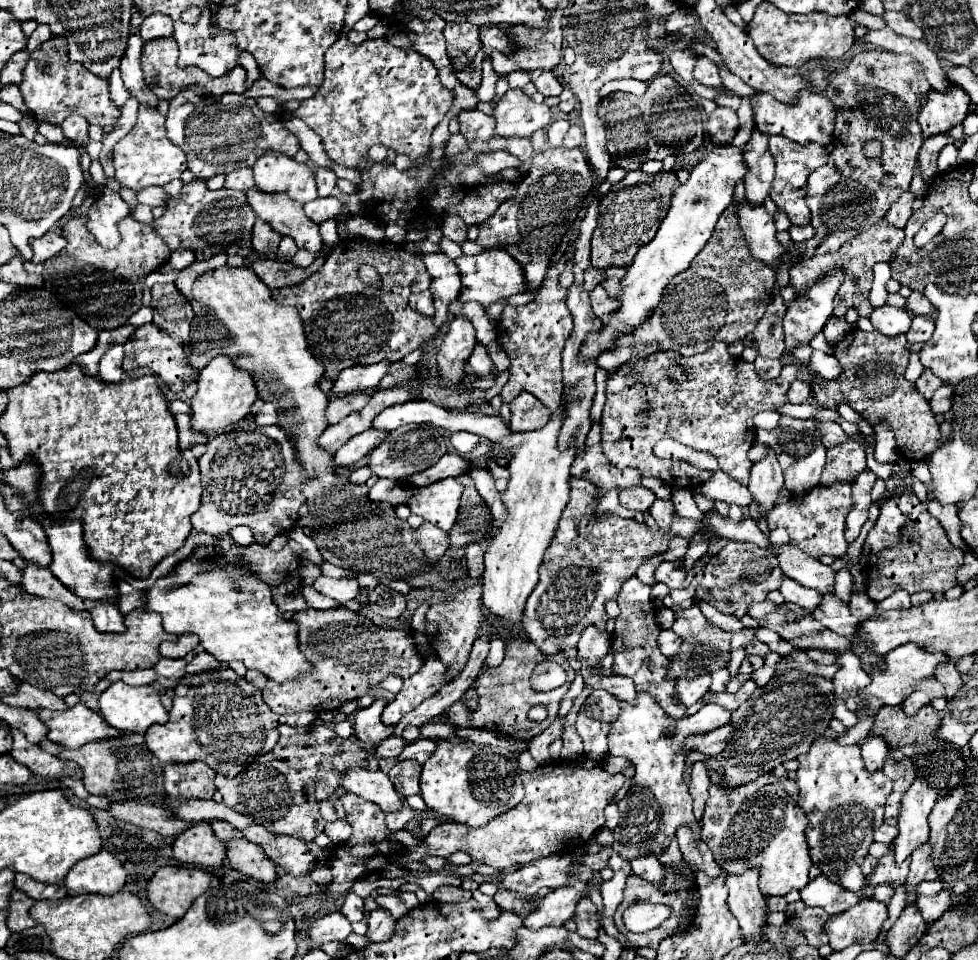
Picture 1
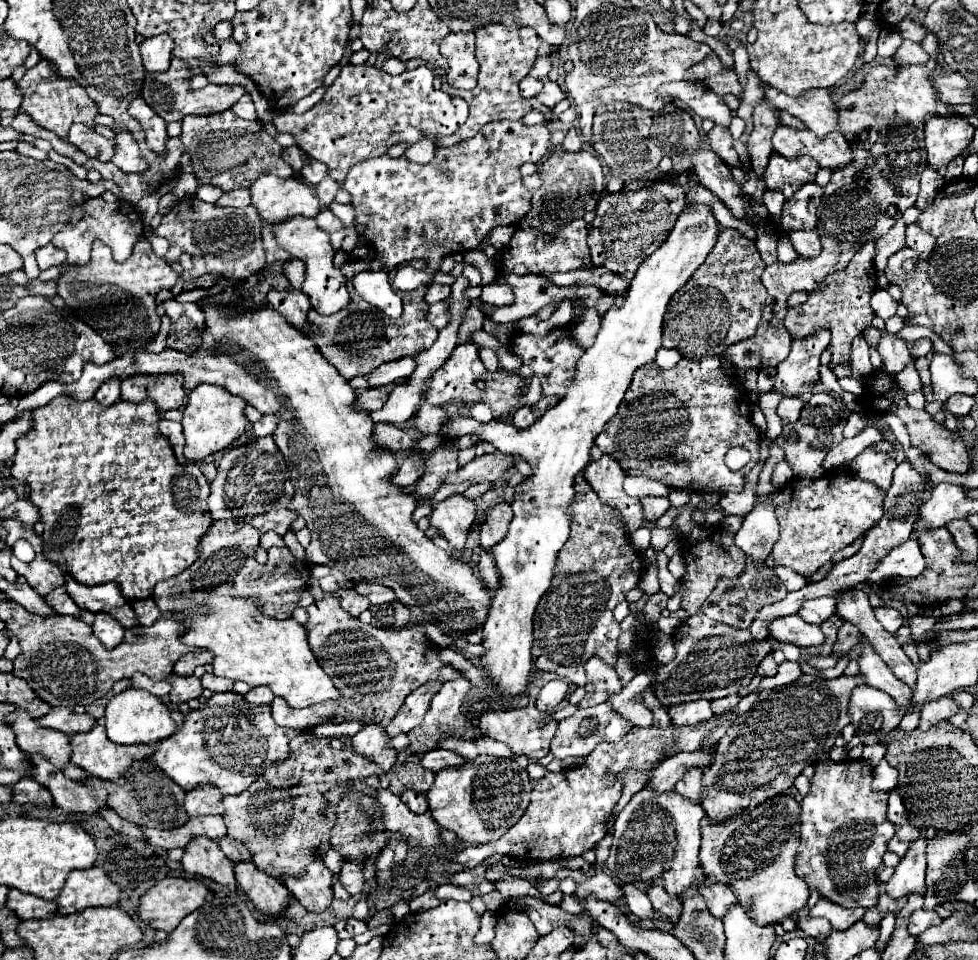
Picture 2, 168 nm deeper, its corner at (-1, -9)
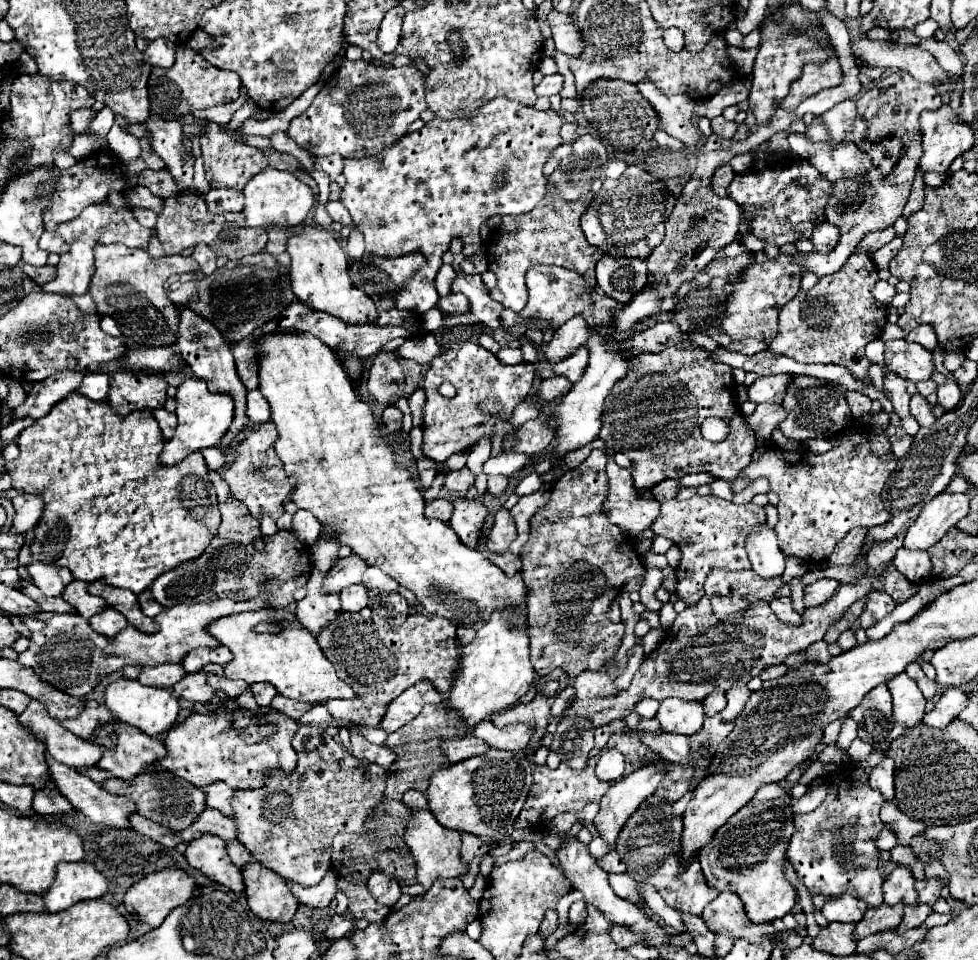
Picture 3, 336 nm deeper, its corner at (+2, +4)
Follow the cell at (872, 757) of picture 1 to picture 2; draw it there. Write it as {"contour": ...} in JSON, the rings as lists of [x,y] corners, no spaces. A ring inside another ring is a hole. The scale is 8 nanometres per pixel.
{"contour":[[[881,759],[877,767],[873,767],[873,791],[891,791],[897,787],[897,769]]]}

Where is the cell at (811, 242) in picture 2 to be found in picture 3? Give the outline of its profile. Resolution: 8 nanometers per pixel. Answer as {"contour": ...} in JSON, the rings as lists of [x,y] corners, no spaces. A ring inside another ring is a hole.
{"contour":[[[822,222],[822,224],[818,224],[814,228],[814,240],[812,242],[814,242],[814,246],[816,246],[818,252],[828,254],[830,250],[834,250],[834,246],[838,244],[838,240],[840,240],[838,226],[834,226],[830,222]]]}

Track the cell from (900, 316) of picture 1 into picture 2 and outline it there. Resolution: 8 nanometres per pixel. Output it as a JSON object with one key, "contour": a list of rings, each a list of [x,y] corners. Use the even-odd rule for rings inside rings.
{"contour":[[[883,331],[877,351],[883,357],[885,371],[889,371],[893,375],[899,373],[903,369],[903,365],[907,365],[913,359],[907,351],[907,341],[899,339],[895,333],[889,333],[889,331]]]}

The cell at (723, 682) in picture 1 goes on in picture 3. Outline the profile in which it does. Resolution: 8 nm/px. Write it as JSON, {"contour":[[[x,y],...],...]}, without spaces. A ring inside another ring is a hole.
{"contour":[[[714,692],[704,700],[704,712],[706,716],[714,716],[718,712],[722,712],[726,706],[726,696],[722,692]]]}

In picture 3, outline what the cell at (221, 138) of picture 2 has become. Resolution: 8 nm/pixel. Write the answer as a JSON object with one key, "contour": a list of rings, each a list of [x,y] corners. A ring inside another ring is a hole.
{"contour":[[[210,124],[206,128],[206,132],[210,132],[210,134],[200,138],[200,146],[202,146],[206,180],[212,188],[242,190],[254,174],[262,172],[268,166],[272,166],[276,170],[286,170],[286,172],[296,172],[296,170],[302,168],[302,164],[296,164],[296,158],[290,156],[290,154],[278,154],[278,152],[268,152],[268,150],[258,150],[258,148],[246,146],[242,140],[236,140],[234,130],[232,130],[232,138],[228,134],[222,134],[222,132],[228,132],[228,130],[222,130],[218,124]]]}

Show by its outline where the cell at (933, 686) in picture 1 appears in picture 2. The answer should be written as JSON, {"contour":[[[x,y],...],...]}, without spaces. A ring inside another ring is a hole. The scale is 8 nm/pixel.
{"contour":[[[947,695],[935,701],[929,701],[925,705],[921,705],[921,719],[919,719],[919,731],[927,731],[933,723],[941,721],[941,719],[949,719],[951,715],[957,713],[957,703]]]}

